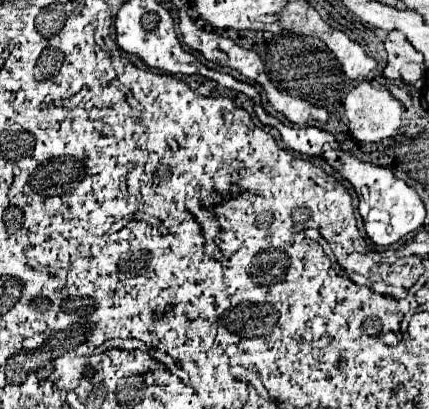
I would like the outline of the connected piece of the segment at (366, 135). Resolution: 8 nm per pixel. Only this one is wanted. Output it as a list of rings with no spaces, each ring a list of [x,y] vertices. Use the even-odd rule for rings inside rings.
[[[364,80],[346,94],[344,110],[346,110],[346,116],[348,116],[350,132],[354,134],[354,138],[358,142],[378,142],[378,140],[396,136],[396,132],[400,128],[404,104],[398,98],[394,98],[388,90],[378,90]]]

